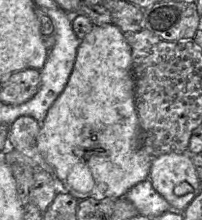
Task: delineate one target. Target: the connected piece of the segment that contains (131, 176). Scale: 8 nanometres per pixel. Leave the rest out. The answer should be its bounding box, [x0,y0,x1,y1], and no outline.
[37,24,153,200]

